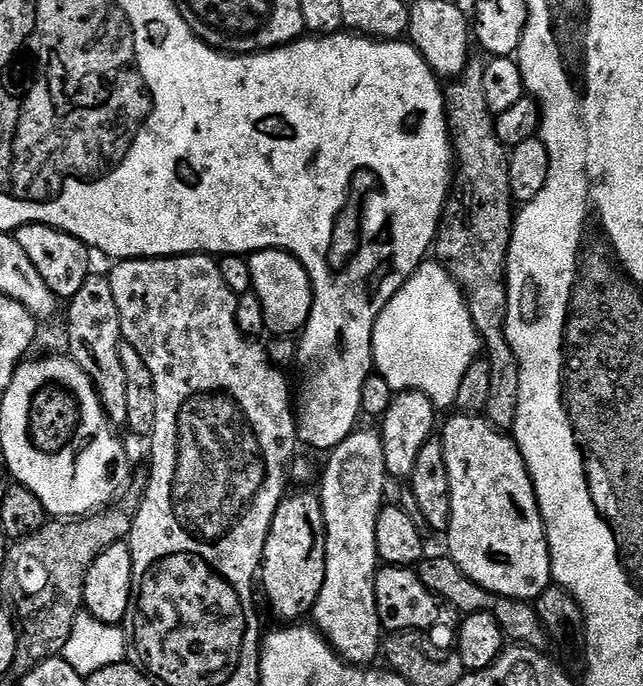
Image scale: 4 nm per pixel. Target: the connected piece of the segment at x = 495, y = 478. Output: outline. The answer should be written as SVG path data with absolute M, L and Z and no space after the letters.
M455 415L442 424L446 470L450 474L452 491L452 517L446 533L450 558L471 580L478 582L478 586L494 594L508 596L511 600L539 601L553 583L552 555L548 549L548 529L544 527L532 476L520 448L507 431L495 428L483 415Z

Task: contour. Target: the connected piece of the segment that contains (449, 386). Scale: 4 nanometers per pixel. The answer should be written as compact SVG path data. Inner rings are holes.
M435 263L421 264L382 310L372 335L372 363L379 376L390 382L393 393L421 392L430 398L437 410L444 410L455 405L462 374L466 374L469 366L481 355L482 341L460 285L443 263Z

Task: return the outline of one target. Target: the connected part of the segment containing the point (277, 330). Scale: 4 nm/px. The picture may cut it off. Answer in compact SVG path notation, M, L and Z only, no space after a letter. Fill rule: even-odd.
M267 248L247 257L252 279L252 291L260 299L264 311L264 328L273 337L295 337L310 318L312 309L312 280L297 256L282 248Z

